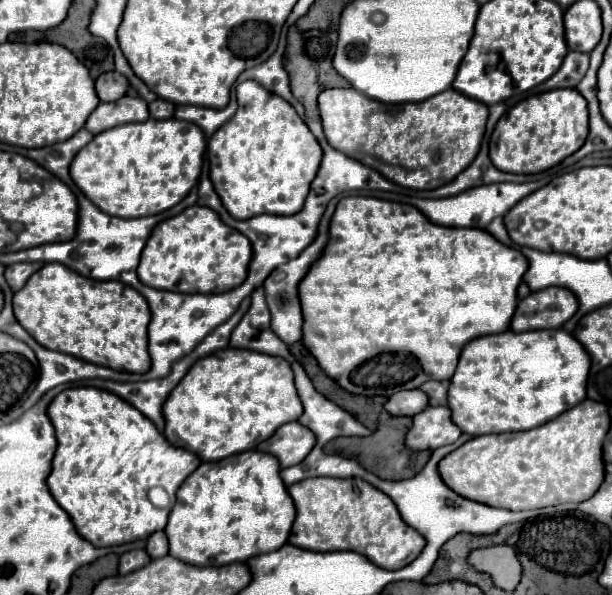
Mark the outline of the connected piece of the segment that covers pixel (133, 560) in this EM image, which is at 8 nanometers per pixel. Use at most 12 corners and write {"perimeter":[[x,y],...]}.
{"perimeter":[[145,549],[121,555],[119,575],[127,575],[151,561]]}

